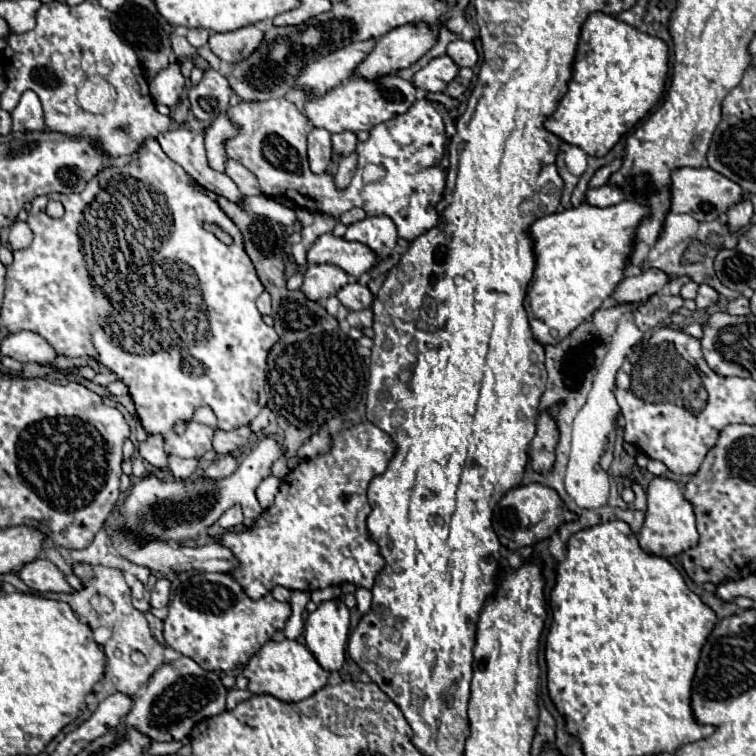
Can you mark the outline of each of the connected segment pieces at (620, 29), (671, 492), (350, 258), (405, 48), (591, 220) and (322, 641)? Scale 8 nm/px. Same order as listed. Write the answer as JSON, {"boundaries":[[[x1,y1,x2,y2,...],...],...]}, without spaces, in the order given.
{"boundaries":[[[592,13,582,27,582,37,578,43,578,53,574,61,574,75,568,83,568,91,562,97,558,109,546,119,546,129,560,137,562,141,584,149,588,155,606,155,620,137,634,127,662,97,668,79,668,45,648,33,638,31,632,25,618,21,606,13]],[[654,477,648,485,646,495,648,495,648,509,646,509,646,521,638,535,640,547,646,553,664,557,664,559,676,557,676,555,696,547,700,537,698,537,696,525,694,525,694,511,692,511,692,505,680,493,678,483,664,479,664,477]],[[326,233,318,237,314,247,308,251,310,263,334,263,342,269,346,269,348,275,360,277,366,271,374,269,378,263,378,255,364,243,358,241,346,241,344,237,336,237,332,233]],[[404,25,380,37,368,57,356,67,354,75,374,81,378,77,408,69,416,63,432,45,436,37,426,25]],[[638,199,598,209,588,203,562,213,546,215,530,227,536,251,536,269,528,285,524,307,534,337,542,345,554,345,588,319,624,279,634,251,636,229,650,215,650,207]],[[340,599,324,601,308,615,304,639,316,661,328,673,340,673,346,657,350,613]]]}

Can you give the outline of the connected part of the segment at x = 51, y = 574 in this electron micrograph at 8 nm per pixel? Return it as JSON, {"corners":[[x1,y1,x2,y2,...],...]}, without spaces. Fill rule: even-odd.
{"corners":[[36,559,18,571,18,577,38,593,74,593,66,575,48,559]]}

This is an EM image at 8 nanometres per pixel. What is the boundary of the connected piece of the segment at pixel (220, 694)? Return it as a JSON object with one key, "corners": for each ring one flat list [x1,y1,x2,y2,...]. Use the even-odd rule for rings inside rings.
{"corners":[[180,657,172,663,162,665,152,681,146,685,146,689,134,699,130,713,126,715,126,723,140,729,142,733,146,733,150,739,154,741,180,741,186,739,190,735,190,729,198,723,204,721,206,717,214,717,218,713,226,711,226,687,220,683,218,673,214,671,206,671,202,669,198,663,194,663,190,657]]}

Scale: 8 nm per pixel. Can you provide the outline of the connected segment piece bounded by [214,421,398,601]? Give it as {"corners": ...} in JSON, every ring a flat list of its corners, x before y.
{"corners":[[370,421,344,429,332,437,330,451,320,453,312,459,302,459,296,469,288,471,288,475,280,483,280,491,274,503,258,517,252,527,242,533,228,531,216,537,216,543,234,553,238,565,230,571,230,575,242,585,244,593,250,599,258,601,276,585,306,593,342,583,372,589,376,575,384,569,384,557,380,555,378,543,370,537,366,527,366,519,372,511,366,499,366,491,370,481,386,471,396,449,398,445,392,441,392,437,388,433,382,433,382,429,378,429]]}

